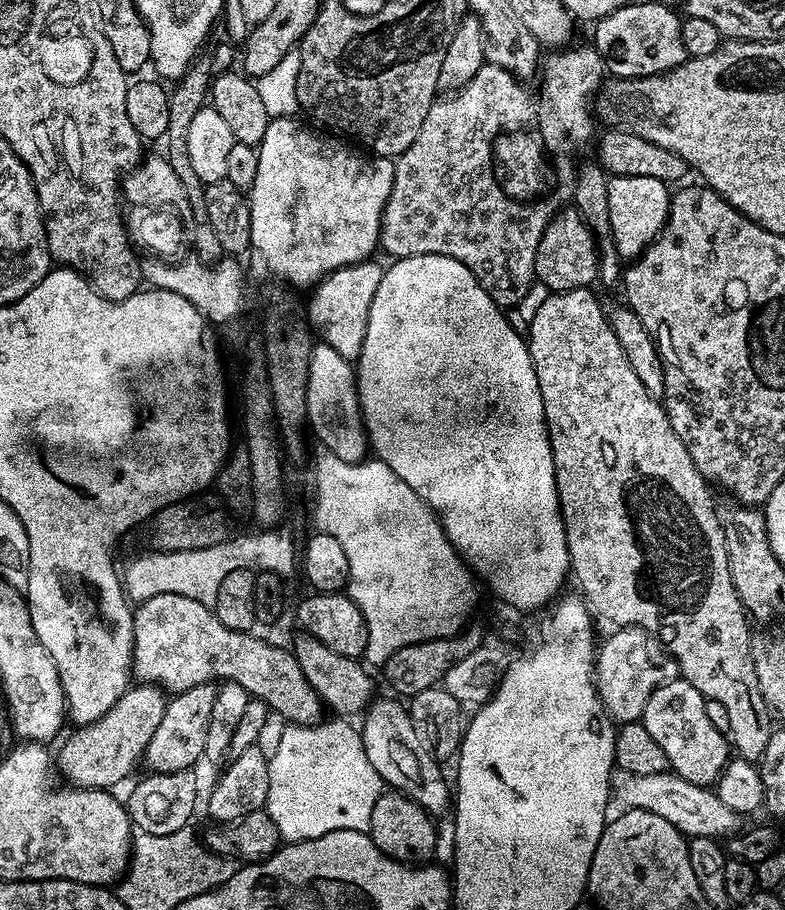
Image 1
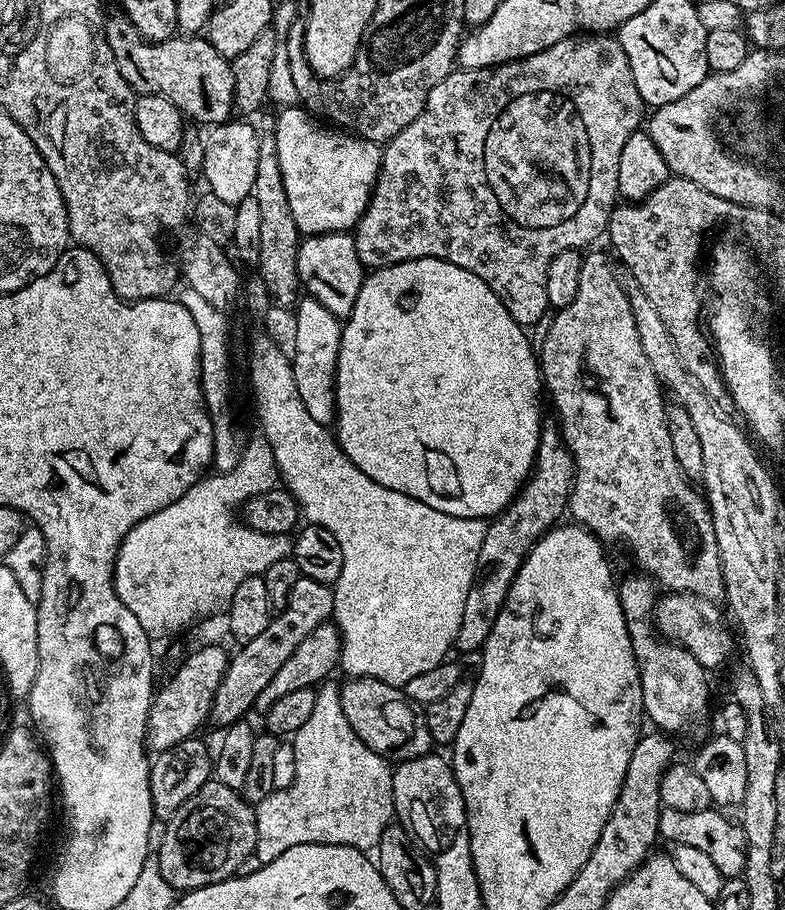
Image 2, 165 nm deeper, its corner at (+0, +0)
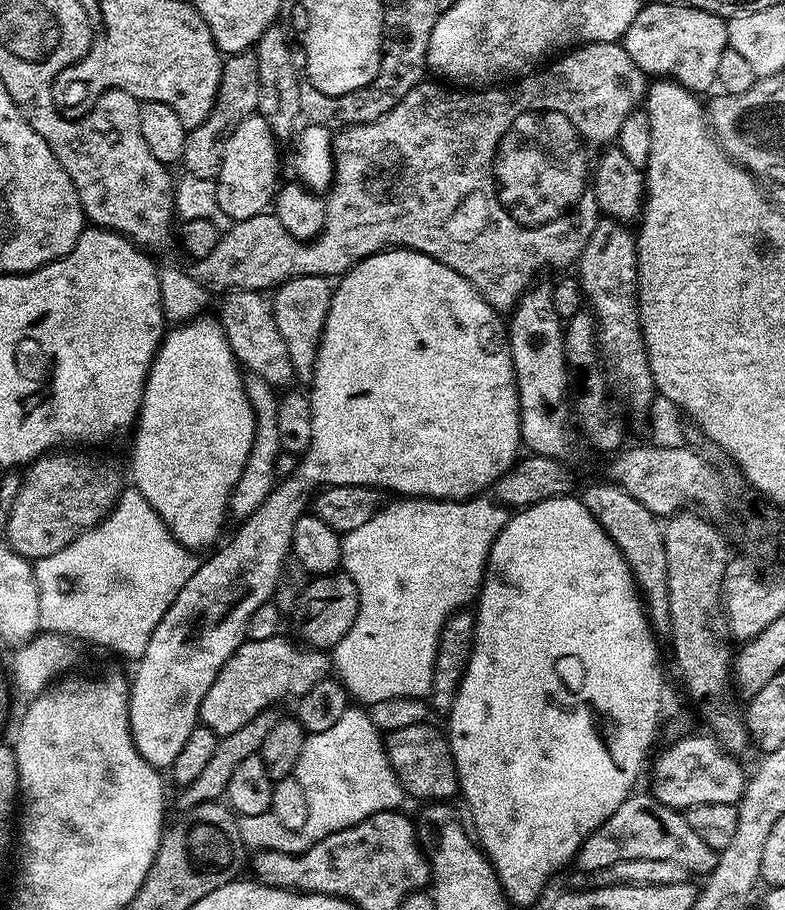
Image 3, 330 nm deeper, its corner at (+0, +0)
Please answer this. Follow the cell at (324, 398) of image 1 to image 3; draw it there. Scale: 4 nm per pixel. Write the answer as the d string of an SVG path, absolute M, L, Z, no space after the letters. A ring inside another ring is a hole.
M299 276L293 280L287 280L275 289L271 297L270 305L274 322L278 326L278 334L290 350L290 362L293 373L300 376L304 382L311 381L312 368L316 365L316 355L320 349L322 330L326 326L326 314L332 301L333 285L326 276Z

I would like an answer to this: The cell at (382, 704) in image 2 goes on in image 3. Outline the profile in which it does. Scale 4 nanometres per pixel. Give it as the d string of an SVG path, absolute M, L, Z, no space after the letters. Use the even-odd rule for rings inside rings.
M432 722L402 726L400 730L387 733L384 740L384 751L388 753L388 761L396 777L409 797L417 796L420 802L444 802L448 796L457 795L458 781L456 778L456 763L452 761L452 748L448 745L448 737L432 725Z

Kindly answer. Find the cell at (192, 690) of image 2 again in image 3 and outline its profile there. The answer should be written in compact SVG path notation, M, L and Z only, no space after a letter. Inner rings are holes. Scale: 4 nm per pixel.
M284 634L261 640L245 639L236 653L224 663L210 690L206 690L199 723L216 733L217 737L234 734L234 730L246 726L246 722L253 720L259 712L273 707L277 703L275 700L304 696L310 686L325 679L330 672L329 657L327 660L323 651L292 640L287 640Z

